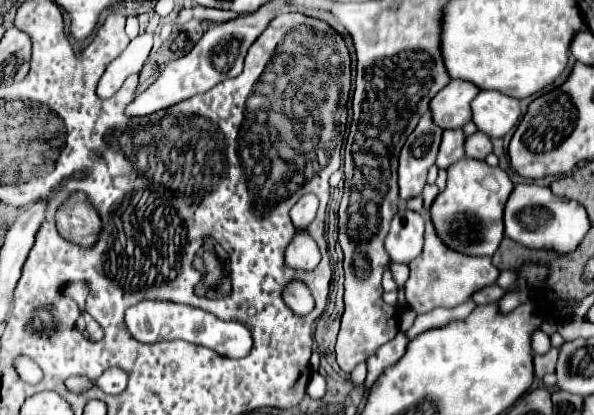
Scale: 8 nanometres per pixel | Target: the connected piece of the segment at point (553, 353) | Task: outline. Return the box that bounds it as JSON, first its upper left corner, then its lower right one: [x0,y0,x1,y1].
[534,349,558,379]

